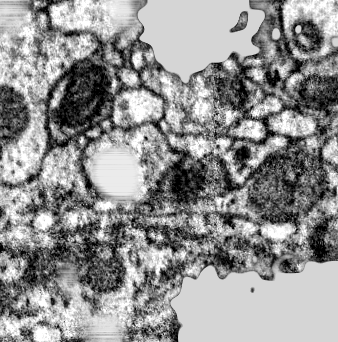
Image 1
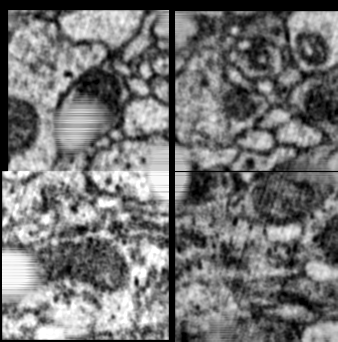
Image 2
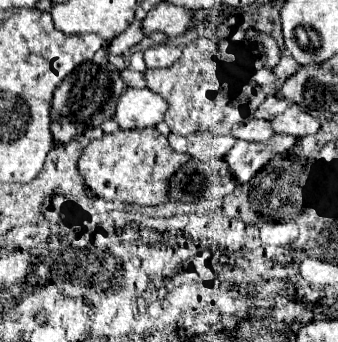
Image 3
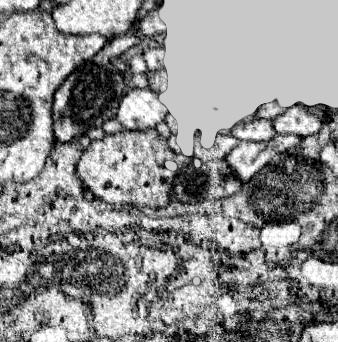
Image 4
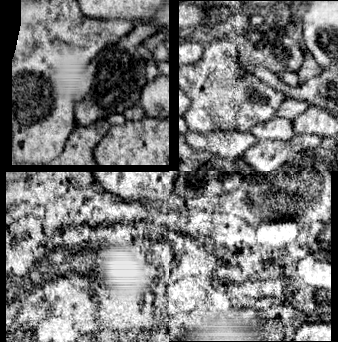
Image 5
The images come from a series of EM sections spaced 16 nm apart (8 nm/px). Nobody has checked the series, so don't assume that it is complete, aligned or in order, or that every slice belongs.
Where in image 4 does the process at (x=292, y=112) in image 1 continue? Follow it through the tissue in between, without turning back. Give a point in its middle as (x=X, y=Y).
(x=298, y=121)

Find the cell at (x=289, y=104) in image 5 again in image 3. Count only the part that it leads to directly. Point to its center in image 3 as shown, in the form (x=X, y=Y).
(x=273, y=107)

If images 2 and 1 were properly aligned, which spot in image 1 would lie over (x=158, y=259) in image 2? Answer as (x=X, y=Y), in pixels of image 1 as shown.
(x=156, y=261)

